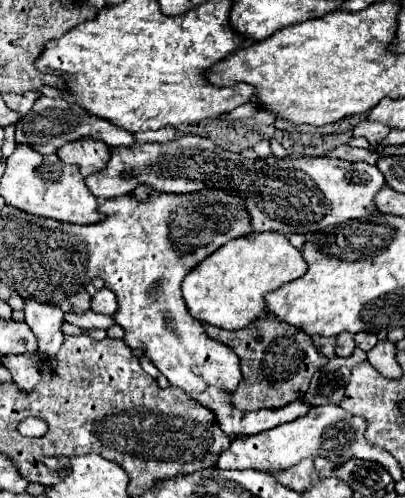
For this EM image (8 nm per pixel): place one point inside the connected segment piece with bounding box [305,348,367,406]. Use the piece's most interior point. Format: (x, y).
(327, 386)

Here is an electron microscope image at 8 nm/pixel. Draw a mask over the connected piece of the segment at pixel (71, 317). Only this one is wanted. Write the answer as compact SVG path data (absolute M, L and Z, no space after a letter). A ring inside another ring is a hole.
M87 310L87 312L83 312L83 314L67 312L67 314L65 314L65 322L75 324L75 326L85 328L85 330L89 330L89 328L103 328L103 330L105 330L105 328L109 328L109 326L113 326L113 324L115 324L111 316L95 314L93 310Z

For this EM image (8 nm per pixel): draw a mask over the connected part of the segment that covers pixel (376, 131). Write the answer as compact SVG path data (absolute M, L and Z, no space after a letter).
M363 120L353 128L353 136L363 136L367 138L371 144L381 142L385 136L389 134L389 128L385 124L379 122L371 122L371 120Z

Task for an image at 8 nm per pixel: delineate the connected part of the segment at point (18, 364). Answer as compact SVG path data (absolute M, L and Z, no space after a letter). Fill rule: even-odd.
M31 353L28 355L7 355L1 358L1 364L11 372L15 384L23 390L31 390L35 388L35 384L41 380L41 374L38 372L38 365L41 358L38 354ZM25 357L29 357L26 359Z

